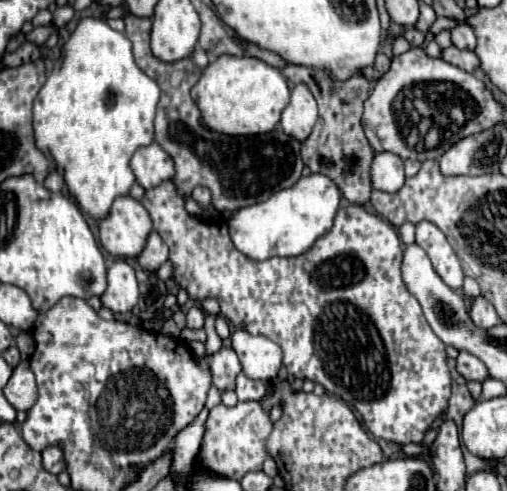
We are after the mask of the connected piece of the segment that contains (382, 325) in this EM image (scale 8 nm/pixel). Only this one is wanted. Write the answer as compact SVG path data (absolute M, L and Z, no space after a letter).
M165 180L157 188L147 190L141 204L151 214L153 226L163 242L169 246L173 282L185 288L189 298L197 302L215 298L221 306L221 316L227 318L231 326L263 334L277 342L283 350L283 364L289 374L323 384L329 394L345 400L363 416L363 424L375 438L397 444L419 444L431 422L447 408L451 376L445 344L429 328L417 298L411 296L403 284L403 248L397 228L387 220L363 206L349 204L337 212L331 232L321 236L305 254L297 258L273 256L257 262L249 260L233 246L225 218L207 222L191 216L185 210L185 196L179 194L173 180Z

